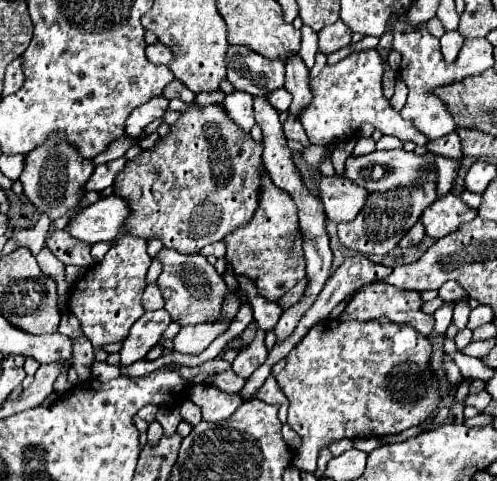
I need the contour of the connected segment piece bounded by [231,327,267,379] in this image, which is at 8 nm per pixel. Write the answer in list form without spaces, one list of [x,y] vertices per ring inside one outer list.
[[[259,327],[259,333],[255,335],[253,343],[237,355],[237,359],[233,361],[231,369],[233,369],[237,375],[241,375],[241,377],[249,379],[249,377],[251,377],[251,373],[253,373],[259,365],[263,365],[263,363],[265,363],[265,359],[267,359],[265,333],[263,333]]]

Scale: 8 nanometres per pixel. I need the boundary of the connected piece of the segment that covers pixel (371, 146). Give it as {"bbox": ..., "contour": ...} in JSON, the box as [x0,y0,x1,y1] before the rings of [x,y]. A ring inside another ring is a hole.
{"bbox":[353,137,375,157],"contour":[[[359,137],[355,143],[355,149],[353,149],[353,157],[361,157],[361,155],[367,155],[373,151],[375,151],[375,141],[371,137]]]}

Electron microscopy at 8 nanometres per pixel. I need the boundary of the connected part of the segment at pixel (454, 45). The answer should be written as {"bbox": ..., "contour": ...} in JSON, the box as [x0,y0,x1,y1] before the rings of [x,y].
{"bbox":[441,29,465,63],"contour":[[[455,29],[455,31],[445,31],[445,35],[441,37],[441,53],[445,57],[447,63],[453,63],[461,51],[465,43],[465,37]]]}

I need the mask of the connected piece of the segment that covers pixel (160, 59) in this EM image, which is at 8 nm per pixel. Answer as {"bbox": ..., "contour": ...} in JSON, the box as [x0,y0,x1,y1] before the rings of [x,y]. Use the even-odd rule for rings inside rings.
{"bbox":[147,43,175,65],"contour":[[[155,43],[147,47],[147,59],[155,65],[169,65],[171,59],[175,59],[175,55],[171,53],[171,47],[163,45],[163,43]]]}

